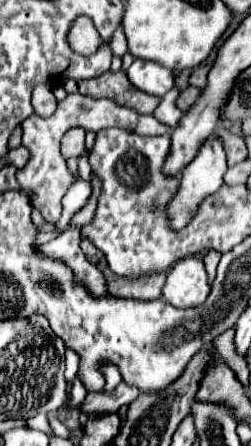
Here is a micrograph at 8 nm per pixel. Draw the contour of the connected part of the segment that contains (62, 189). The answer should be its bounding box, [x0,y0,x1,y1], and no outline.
[16,94,170,222]

